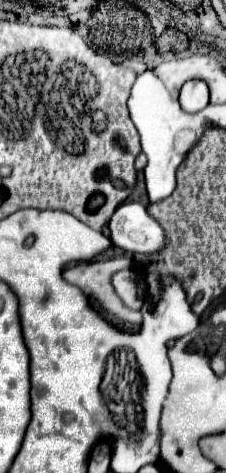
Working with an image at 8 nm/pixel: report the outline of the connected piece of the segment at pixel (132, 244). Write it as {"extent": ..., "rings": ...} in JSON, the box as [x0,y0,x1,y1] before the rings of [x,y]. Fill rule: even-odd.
{"extent":[108,201,168,255],"rings":[[[134,201],[122,203],[114,211],[108,229],[112,245],[132,255],[134,253],[154,255],[166,249],[168,245],[166,231],[152,215],[148,215],[142,203]]]}

